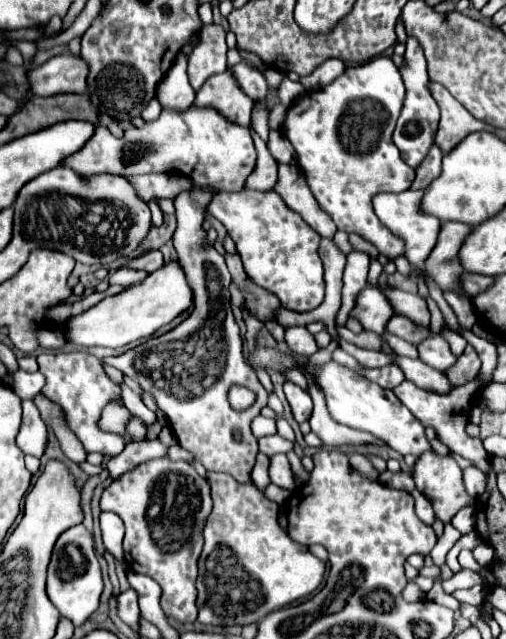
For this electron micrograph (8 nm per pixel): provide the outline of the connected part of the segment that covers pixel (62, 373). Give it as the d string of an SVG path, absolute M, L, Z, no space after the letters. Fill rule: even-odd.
M43 353L37 357L37 363L39 363L39 371L47 379L45 387L41 389L43 397L47 397L49 401L61 407L67 427L77 435L85 451L89 453L95 451L109 457L119 455L125 449L125 443L121 443L117 435L103 433L97 427L97 419L101 417L105 403L121 395L121 389L103 371L101 361L89 353Z

